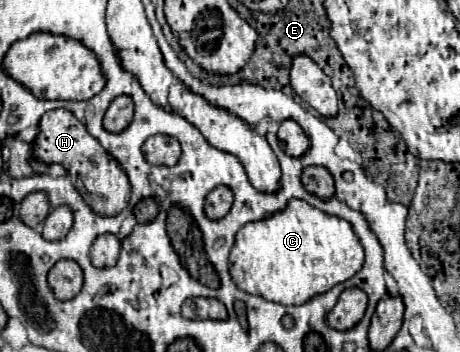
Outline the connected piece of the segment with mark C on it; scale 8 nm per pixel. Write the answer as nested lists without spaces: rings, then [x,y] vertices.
[[[292,199],[284,211],[274,213],[264,221],[244,225],[238,231],[236,243],[230,251],[230,277],[236,283],[236,287],[240,291],[264,297],[266,301],[280,305],[302,305],[314,295],[326,293],[334,285],[350,279],[360,271],[362,265],[364,249],[358,237],[354,235],[352,225],[340,217],[322,213],[320,209],[310,207],[306,201],[300,199]]]

